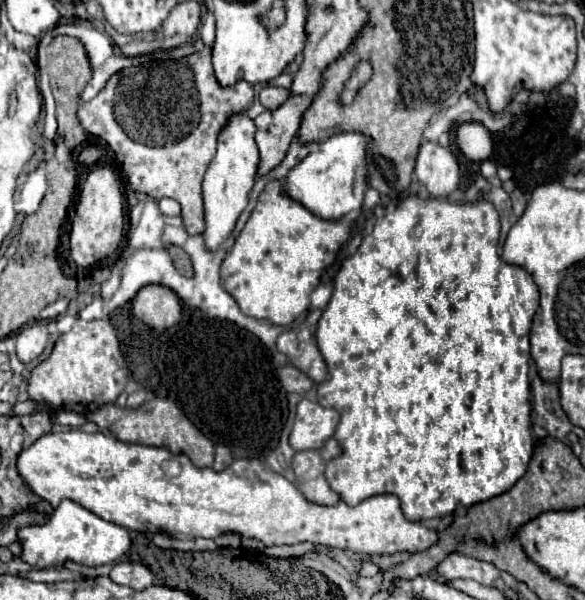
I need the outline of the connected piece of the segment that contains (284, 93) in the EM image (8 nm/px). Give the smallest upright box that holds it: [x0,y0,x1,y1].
[258,87,290,109]

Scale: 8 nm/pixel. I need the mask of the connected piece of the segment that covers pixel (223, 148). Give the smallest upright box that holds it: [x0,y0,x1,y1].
[202,113,260,251]

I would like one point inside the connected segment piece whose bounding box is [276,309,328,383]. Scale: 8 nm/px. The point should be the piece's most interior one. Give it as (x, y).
(299, 345)

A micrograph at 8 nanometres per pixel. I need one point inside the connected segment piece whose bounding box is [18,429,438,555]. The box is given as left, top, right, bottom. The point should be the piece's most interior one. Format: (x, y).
(121, 482)

